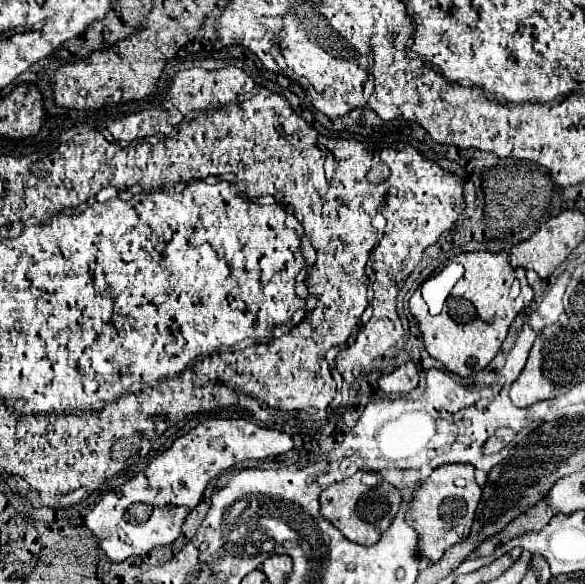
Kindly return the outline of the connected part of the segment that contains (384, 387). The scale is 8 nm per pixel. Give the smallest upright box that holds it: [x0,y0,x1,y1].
[379,363,419,395]

